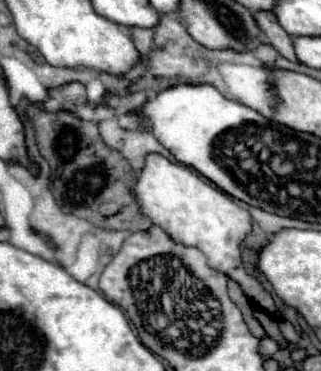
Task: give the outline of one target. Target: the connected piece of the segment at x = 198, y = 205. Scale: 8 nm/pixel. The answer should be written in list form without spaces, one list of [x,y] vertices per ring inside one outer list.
[[[147,154],[145,166],[141,168],[133,184],[135,202],[141,206],[143,216],[147,216],[155,226],[161,226],[175,242],[183,246],[195,246],[205,256],[213,270],[223,272],[241,284],[243,292],[255,306],[275,314],[273,298],[263,290],[263,286],[243,270],[239,256],[239,244],[247,232],[251,232],[251,216],[247,210],[239,208],[223,190],[217,190],[193,168],[171,162],[161,154]]]

